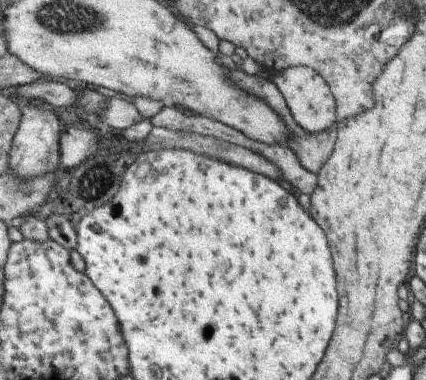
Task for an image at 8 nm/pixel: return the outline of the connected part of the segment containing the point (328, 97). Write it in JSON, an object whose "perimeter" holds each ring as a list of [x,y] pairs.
{"perimeter":[[[308,66],[286,68],[273,81],[280,89],[294,121],[308,133],[320,133],[336,123],[336,104],[324,78]]]}

